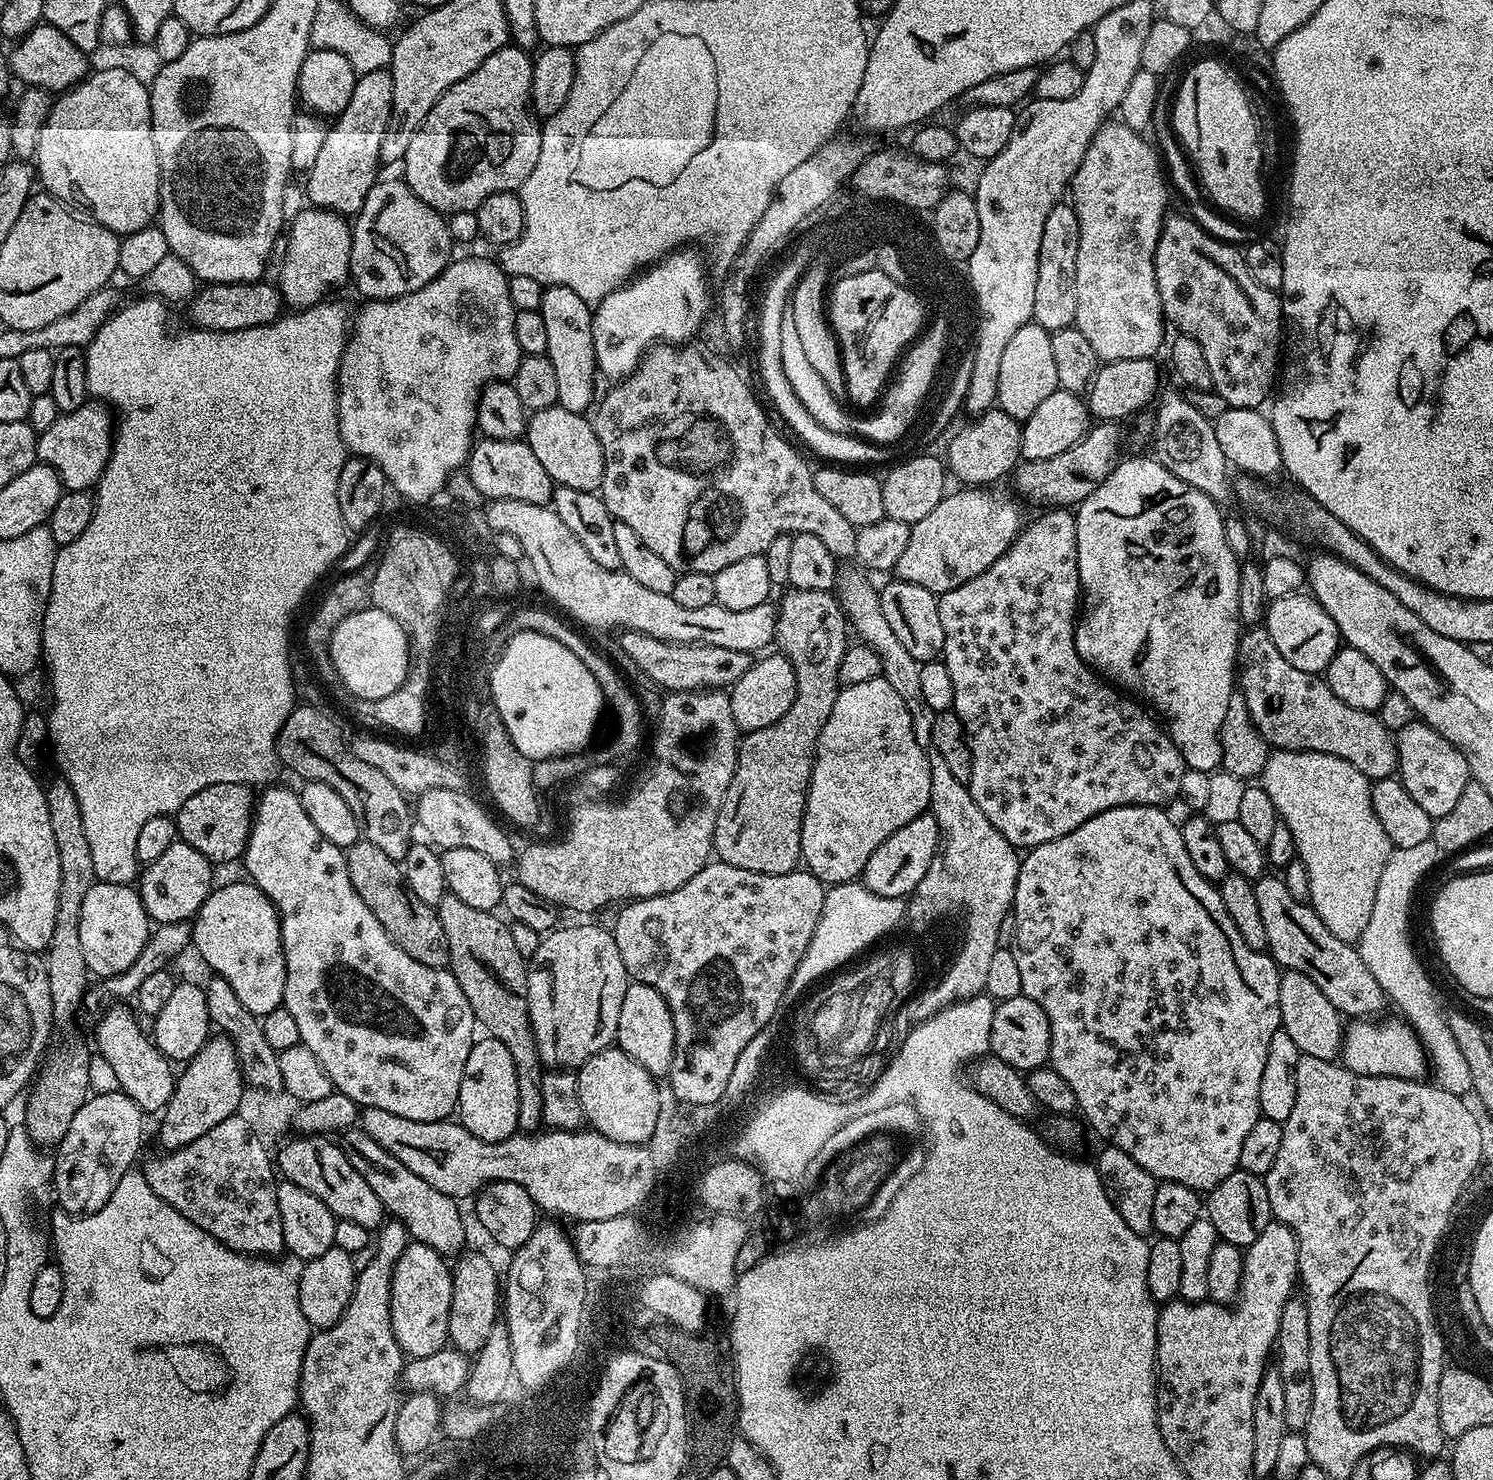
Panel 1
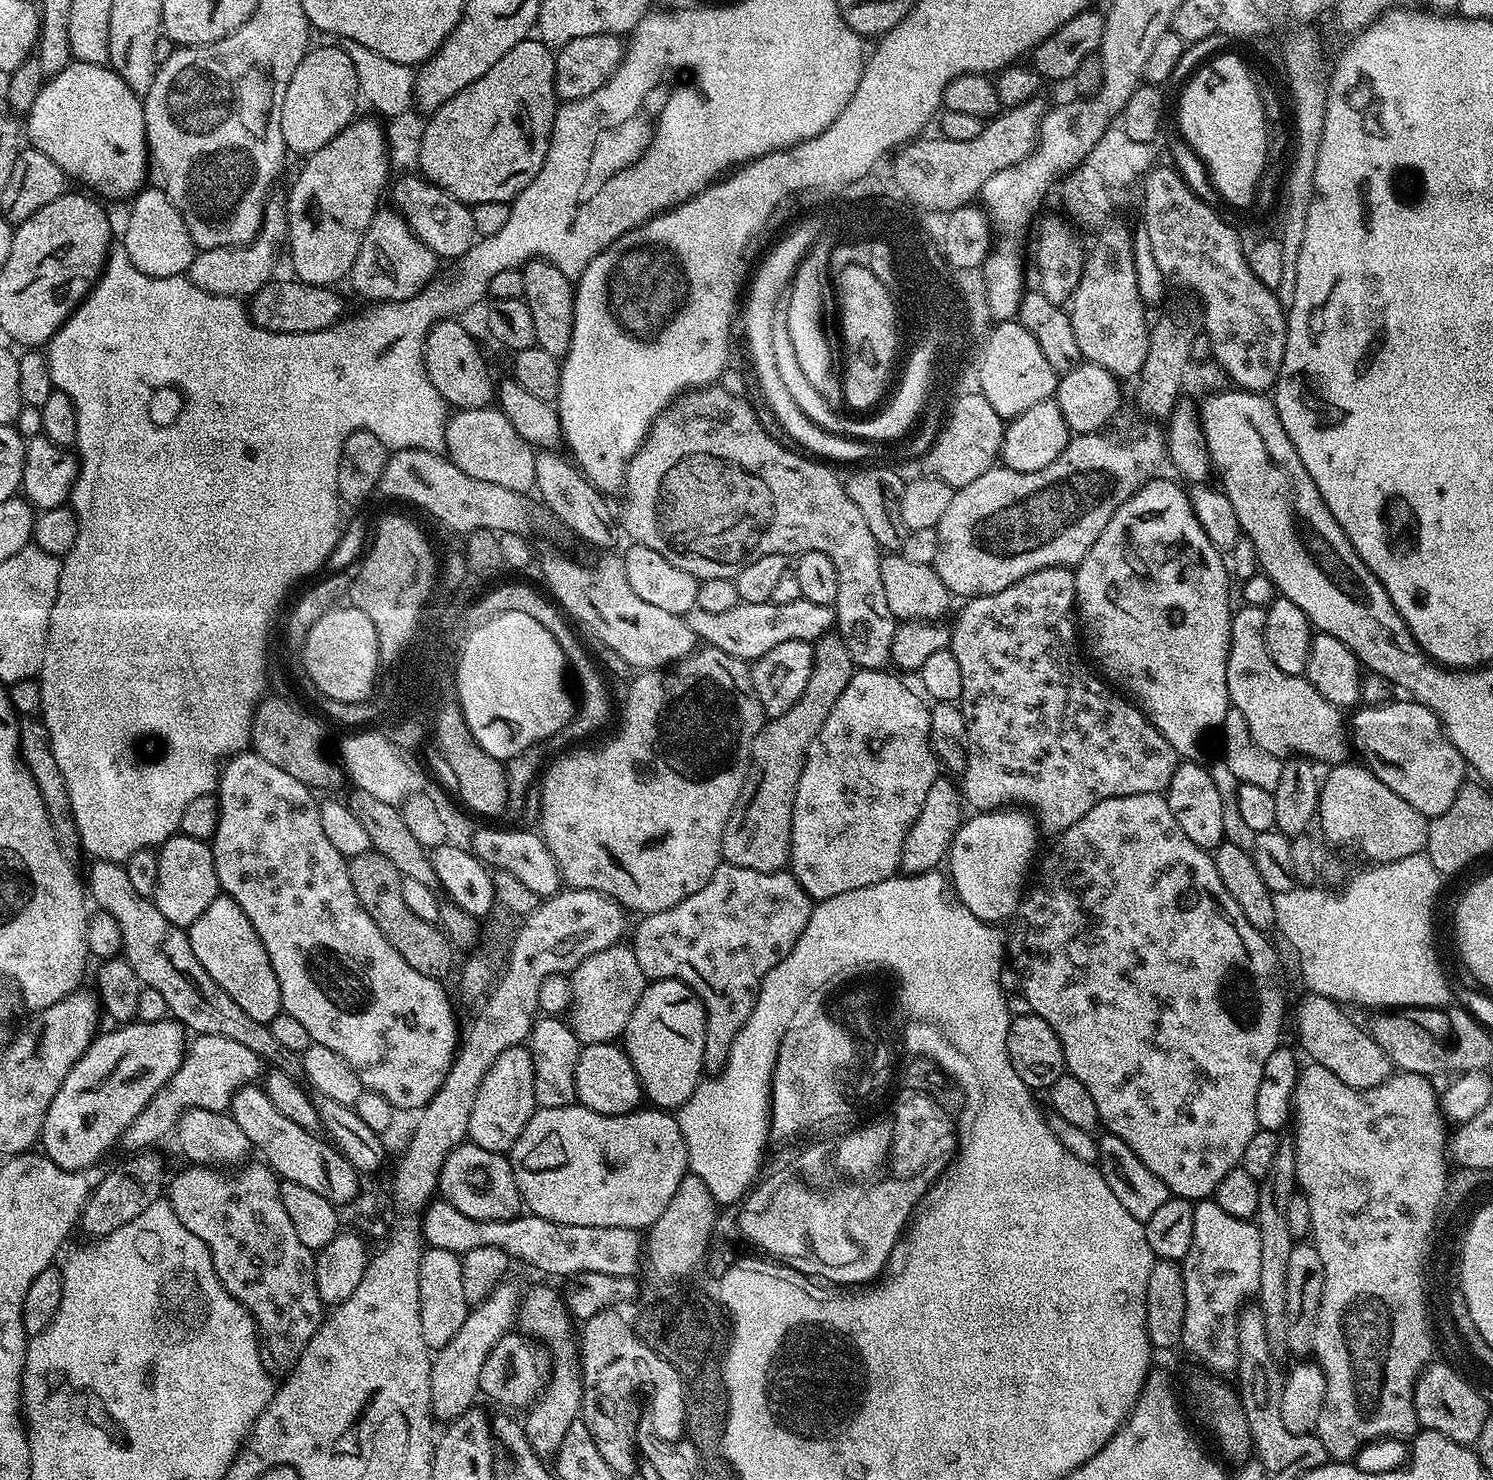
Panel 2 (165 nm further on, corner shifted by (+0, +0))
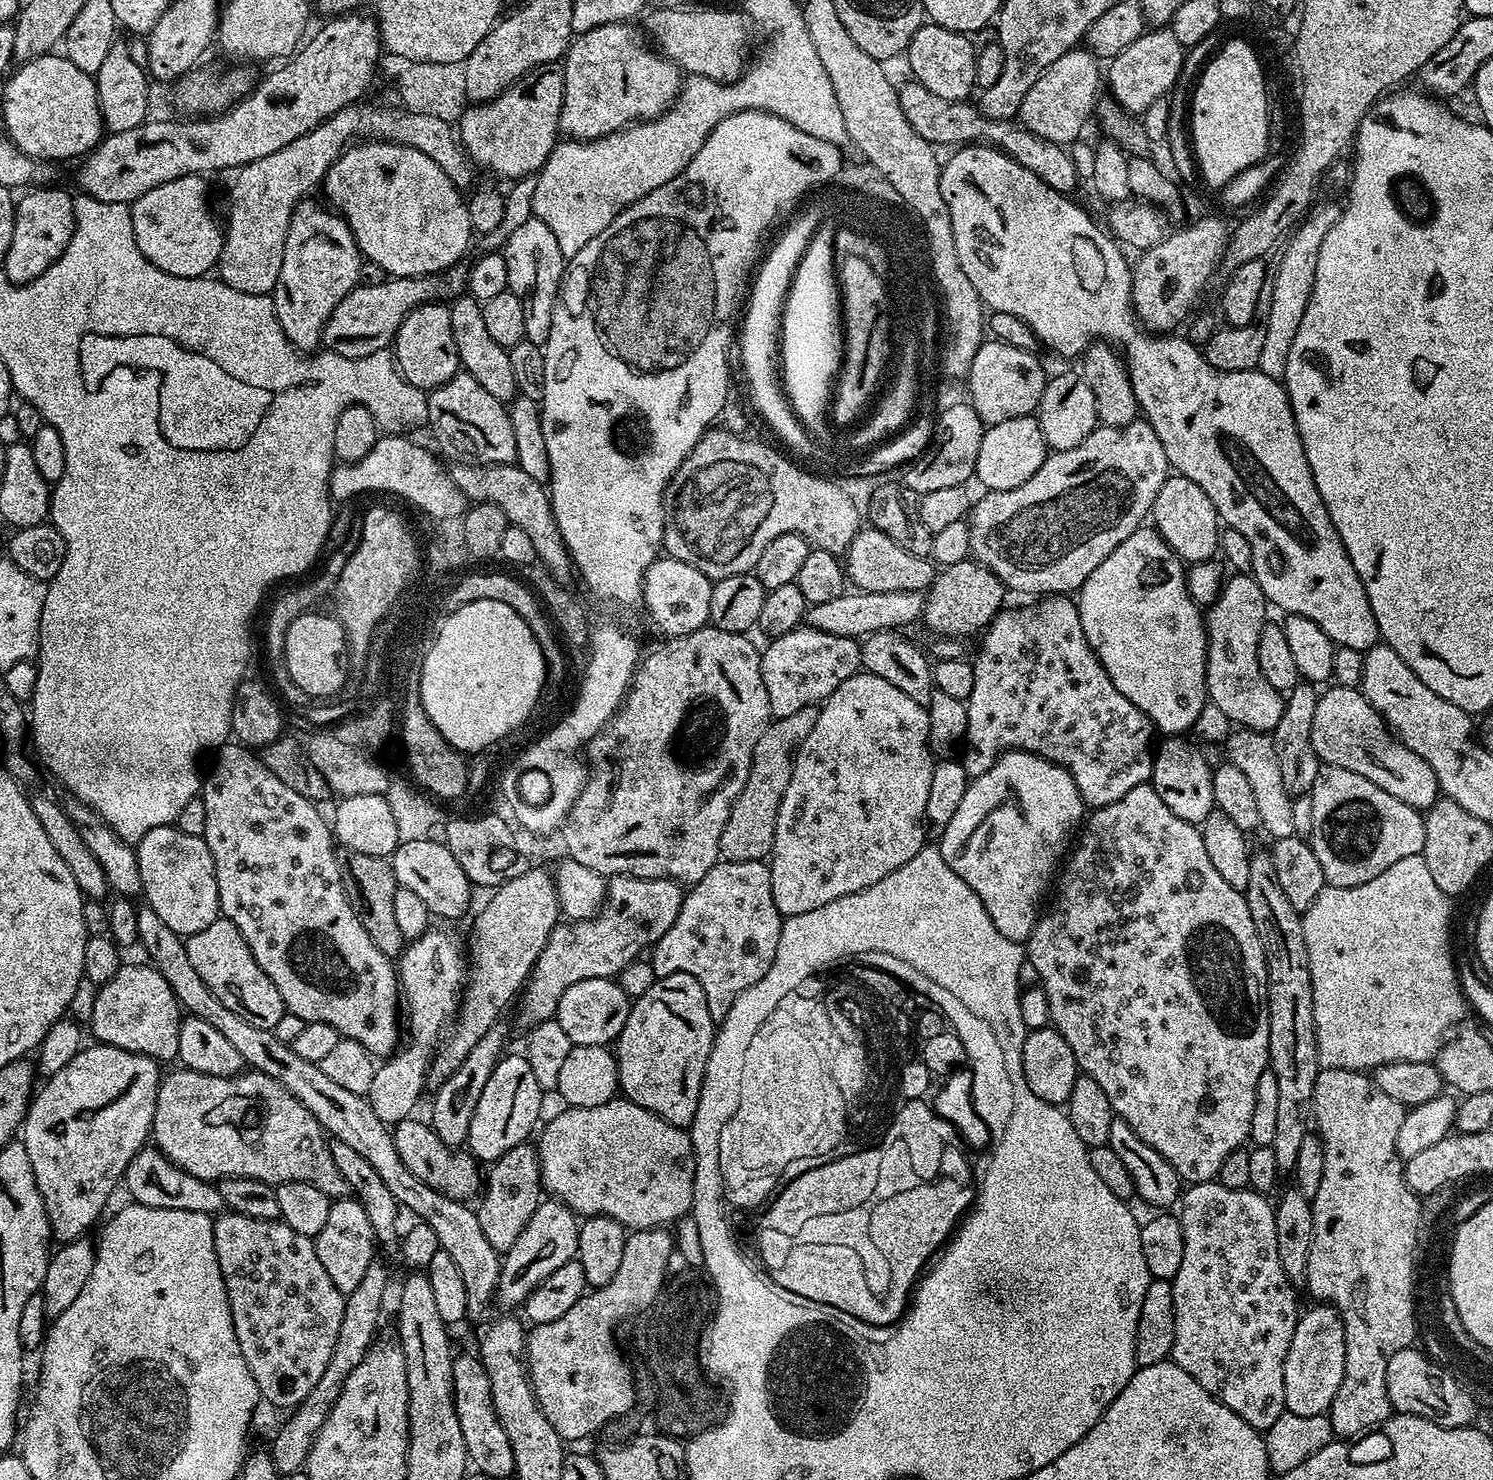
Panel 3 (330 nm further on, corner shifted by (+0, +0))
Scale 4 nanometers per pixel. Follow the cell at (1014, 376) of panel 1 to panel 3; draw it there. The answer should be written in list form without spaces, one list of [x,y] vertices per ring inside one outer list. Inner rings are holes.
[[[995,338],[985,339],[966,377],[970,403],[985,425],[1010,422],[1010,418],[1031,416],[1040,407],[1046,375],[1036,352],[1018,350]]]

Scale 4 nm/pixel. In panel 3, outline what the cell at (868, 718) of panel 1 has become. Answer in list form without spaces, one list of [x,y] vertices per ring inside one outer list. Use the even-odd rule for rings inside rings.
[[[866,671],[846,678],[834,694],[819,705],[818,722],[814,722],[814,730],[806,734],[806,738],[796,751],[796,759],[792,762],[790,786],[786,786],[786,794],[782,798],[782,806],[778,810],[778,826],[774,834],[774,846],[770,857],[770,880],[774,890],[774,906],[778,906],[780,915],[787,918],[798,914],[807,914],[809,910],[818,910],[818,906],[826,906],[834,902],[834,898],[846,898],[846,894],[854,894],[874,886],[874,882],[882,882],[886,874],[894,874],[898,866],[906,866],[914,854],[926,847],[924,828],[926,829],[926,798],[930,794],[930,774],[934,757],[928,746],[928,709],[925,705],[914,702],[907,694],[902,694],[898,686],[886,682],[886,678],[878,678]]]

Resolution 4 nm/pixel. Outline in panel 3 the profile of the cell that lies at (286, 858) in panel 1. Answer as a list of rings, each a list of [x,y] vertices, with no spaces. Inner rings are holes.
[[[228,742],[215,756],[216,765],[202,780],[206,806],[203,837],[214,858],[223,919],[238,926],[242,938],[246,938],[246,946],[250,946],[250,954],[254,954],[254,962],[262,966],[266,978],[282,994],[287,1011],[298,1014],[305,1024],[326,1022],[326,1026],[334,1026],[343,1039],[362,1042],[373,1057],[391,1056],[401,1043],[402,1016],[398,1005],[402,993],[398,968],[370,942],[370,934],[366,934],[346,898],[342,864],[339,859],[336,861],[338,848],[329,821],[313,801],[302,798],[298,790],[290,790],[290,786],[274,778],[253,749],[239,742]]]

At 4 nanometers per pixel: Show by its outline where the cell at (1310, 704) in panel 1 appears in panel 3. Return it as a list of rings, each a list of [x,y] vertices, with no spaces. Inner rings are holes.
[[[1232,574],[1225,579],[1220,596],[1211,604],[1206,612],[1208,630],[1208,661],[1206,662],[1206,686],[1208,700],[1226,714],[1233,725],[1263,734],[1271,733],[1278,726],[1282,716],[1285,697],[1262,674],[1258,666],[1258,638],[1262,638],[1262,630],[1269,623],[1270,605],[1262,594],[1262,586],[1258,586],[1255,576],[1251,574]]]

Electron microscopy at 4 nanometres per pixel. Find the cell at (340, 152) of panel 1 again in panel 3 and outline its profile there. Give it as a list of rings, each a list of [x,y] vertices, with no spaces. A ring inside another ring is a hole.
[[[305,198],[297,204],[292,221],[290,222],[290,230],[286,234],[286,250],[282,254],[282,274],[278,274],[278,282],[276,283],[275,292],[271,293],[272,301],[274,302],[274,310],[278,318],[278,326],[282,326],[282,334],[286,334],[286,338],[296,347],[297,352],[301,354],[312,354],[321,347],[324,339],[324,327],[330,318],[330,314],[334,310],[334,306],[338,306],[338,302],[342,302],[342,298],[346,298],[346,294],[350,294],[350,290],[357,287],[362,280],[362,257],[360,248],[356,244],[354,234],[350,230],[350,226],[344,221],[344,217],[339,212],[331,207],[323,206],[324,208],[312,208],[311,199]]]

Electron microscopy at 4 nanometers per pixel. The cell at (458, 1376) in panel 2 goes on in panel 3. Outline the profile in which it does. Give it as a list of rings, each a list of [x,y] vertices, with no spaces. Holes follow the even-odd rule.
[[[555,1198],[541,1199],[540,1205],[534,1210],[530,1222],[526,1222],[526,1230],[518,1234],[518,1242],[503,1253],[500,1265],[500,1278],[496,1287],[495,1303],[512,1310],[512,1307],[523,1305],[531,1292],[558,1266],[566,1266],[566,1262],[577,1259],[578,1234],[581,1221],[575,1212],[571,1212],[561,1200]]]

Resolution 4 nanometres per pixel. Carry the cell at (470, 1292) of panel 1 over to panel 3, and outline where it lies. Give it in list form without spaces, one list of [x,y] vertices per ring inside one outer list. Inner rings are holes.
[[[525,1142],[514,1146],[514,1150],[502,1154],[502,1158],[498,1158],[489,1168],[492,1169],[489,1172],[487,1169],[486,1183],[483,1185],[476,1213],[490,1246],[503,1254],[510,1250],[510,1246],[514,1246],[514,1242],[518,1242],[518,1234],[526,1230],[526,1222],[530,1222],[542,1199],[540,1153],[537,1145]]]

